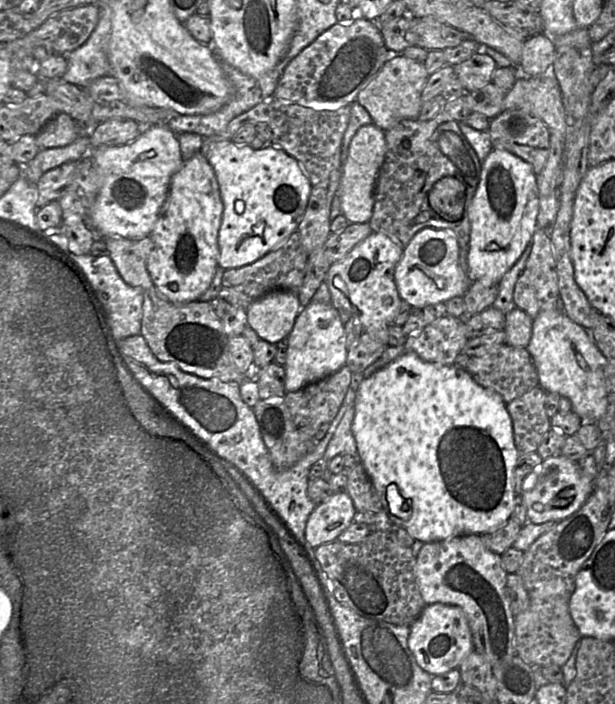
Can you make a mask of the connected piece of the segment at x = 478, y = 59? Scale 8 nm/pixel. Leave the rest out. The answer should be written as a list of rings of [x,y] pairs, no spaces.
[[[480,52],[453,66],[456,78],[468,93],[481,89],[492,82],[492,76],[496,68],[495,60]]]

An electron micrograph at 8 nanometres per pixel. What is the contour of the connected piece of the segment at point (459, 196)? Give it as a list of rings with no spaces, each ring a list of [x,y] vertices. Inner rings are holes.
[[[443,177],[428,193],[428,204],[432,211],[443,221],[461,217],[465,207],[465,186],[457,179]]]

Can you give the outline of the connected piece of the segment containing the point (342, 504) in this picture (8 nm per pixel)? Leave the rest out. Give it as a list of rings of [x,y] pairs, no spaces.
[[[344,491],[332,493],[315,506],[306,523],[305,538],[312,548],[334,542],[352,522],[356,510]]]

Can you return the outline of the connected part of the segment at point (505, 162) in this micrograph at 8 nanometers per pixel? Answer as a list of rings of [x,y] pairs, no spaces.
[[[493,149],[481,164],[480,181],[468,209],[470,240],[469,281],[498,284],[518,261],[537,227],[539,192],[532,166],[504,150]]]

